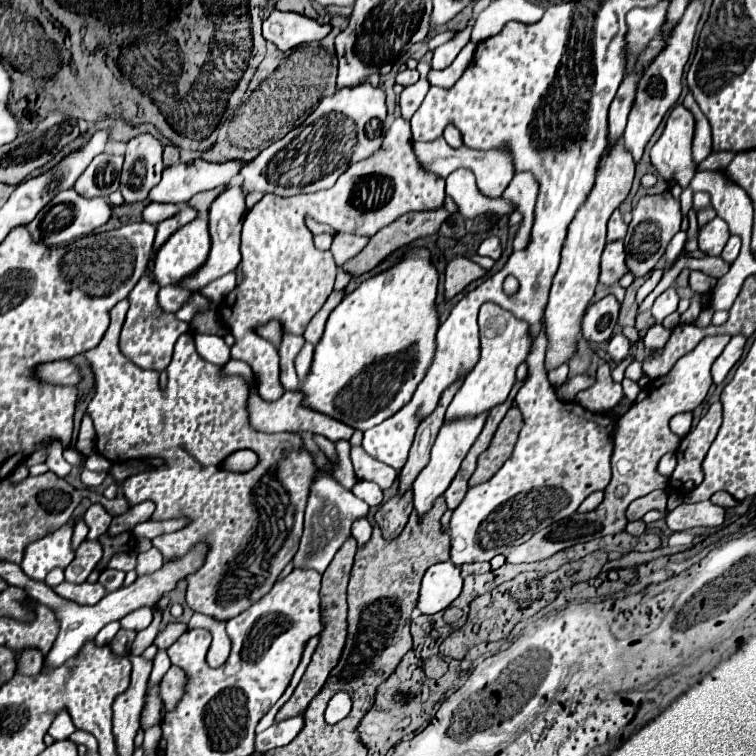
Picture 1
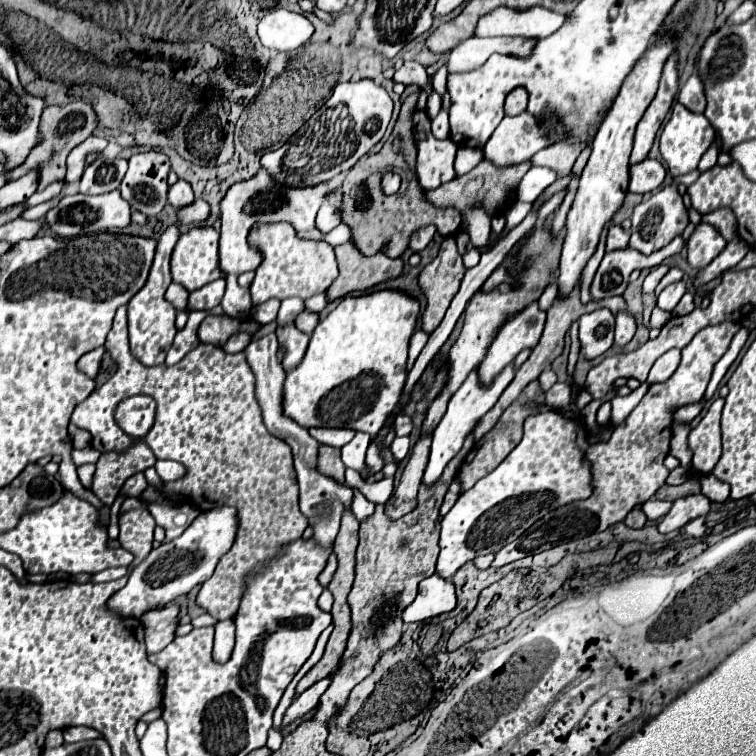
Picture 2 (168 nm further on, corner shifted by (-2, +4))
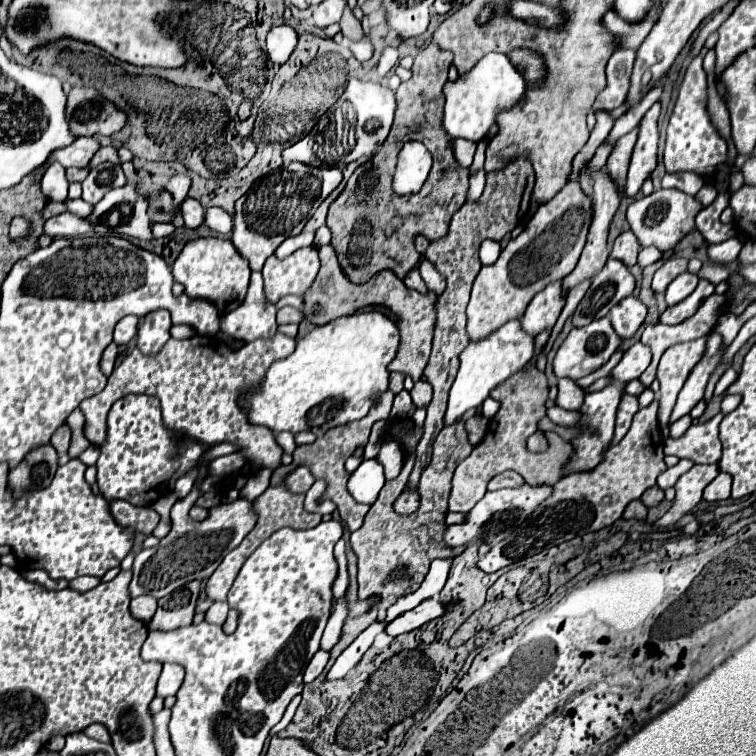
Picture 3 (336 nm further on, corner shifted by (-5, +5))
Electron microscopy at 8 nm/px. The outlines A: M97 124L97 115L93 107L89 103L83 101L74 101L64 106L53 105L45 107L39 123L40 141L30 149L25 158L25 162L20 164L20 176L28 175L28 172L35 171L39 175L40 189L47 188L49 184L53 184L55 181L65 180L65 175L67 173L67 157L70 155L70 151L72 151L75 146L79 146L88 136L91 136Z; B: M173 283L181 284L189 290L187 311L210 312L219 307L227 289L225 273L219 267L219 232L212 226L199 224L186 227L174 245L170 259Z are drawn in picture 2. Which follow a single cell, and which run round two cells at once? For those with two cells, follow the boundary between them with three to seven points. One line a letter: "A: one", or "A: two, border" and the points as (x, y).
A: one
B: two, border (224, 277), (218, 277), (194, 289), (190, 294)

